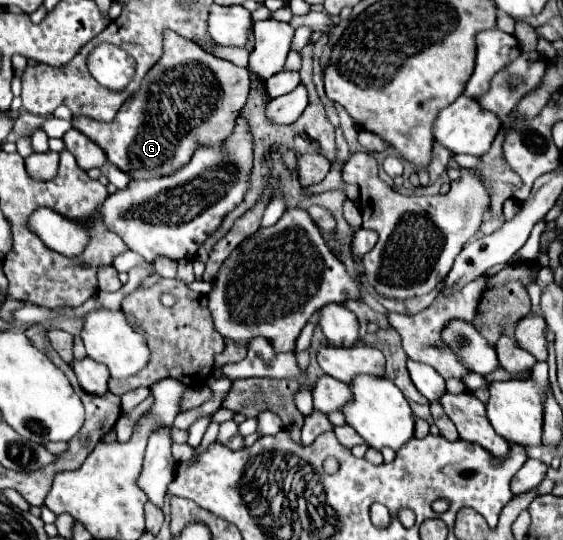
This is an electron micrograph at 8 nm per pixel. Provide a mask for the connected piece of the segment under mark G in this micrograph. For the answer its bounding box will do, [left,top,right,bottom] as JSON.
[71,30,251,180]

